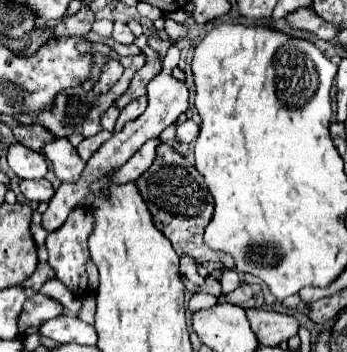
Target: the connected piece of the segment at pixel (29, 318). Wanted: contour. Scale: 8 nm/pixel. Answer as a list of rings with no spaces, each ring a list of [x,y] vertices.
[[[35,293],[27,299],[21,317],[19,317],[19,335],[27,335],[27,329],[39,327],[43,321],[63,315],[63,305],[55,299],[49,299],[41,293]]]

